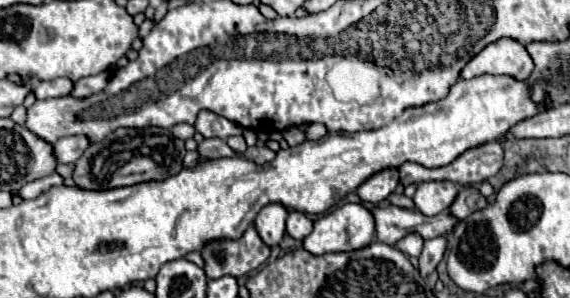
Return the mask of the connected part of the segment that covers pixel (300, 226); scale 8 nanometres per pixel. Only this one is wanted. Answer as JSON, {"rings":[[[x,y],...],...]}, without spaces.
{"rings":[[[289,212],[289,218],[287,218],[287,234],[293,236],[295,240],[303,240],[313,228],[313,222],[307,214],[303,212]]]}

